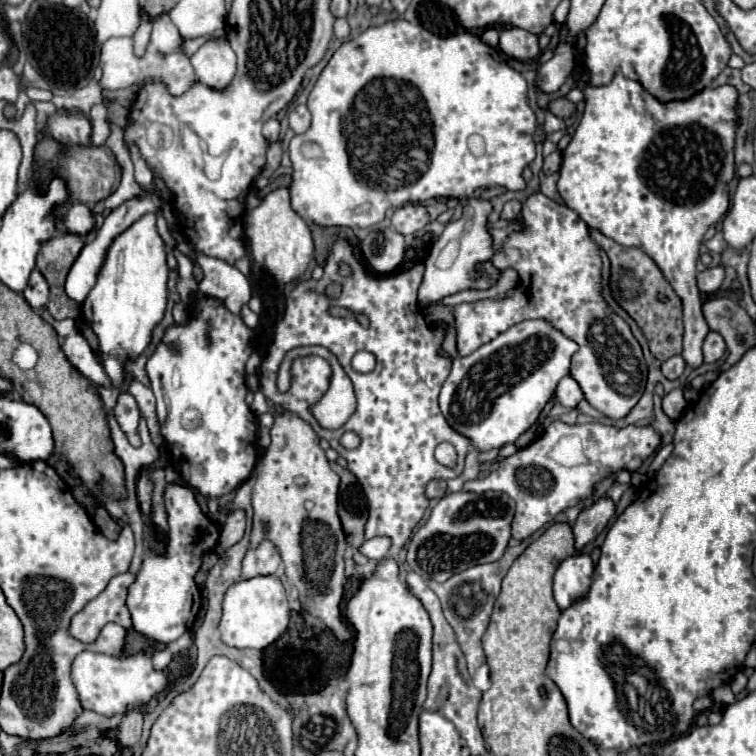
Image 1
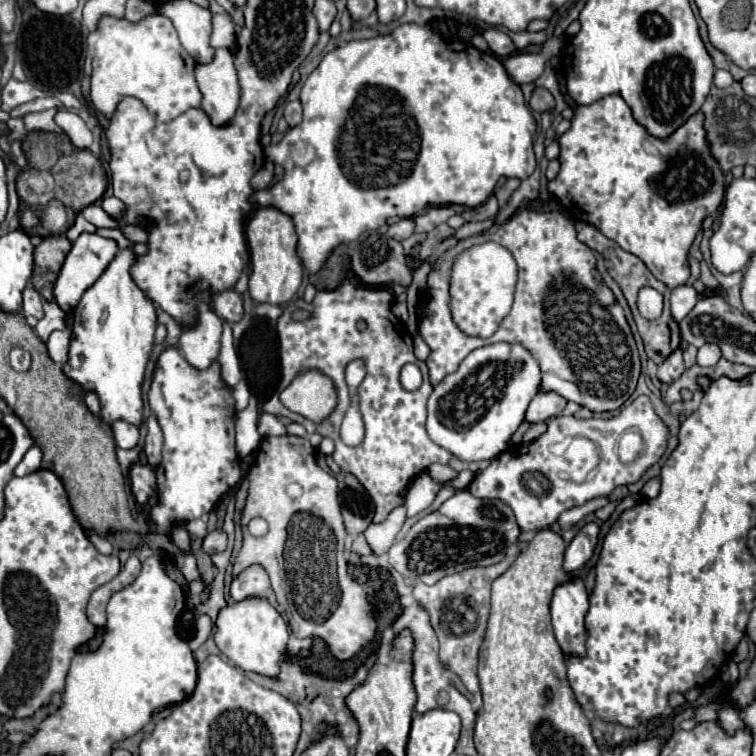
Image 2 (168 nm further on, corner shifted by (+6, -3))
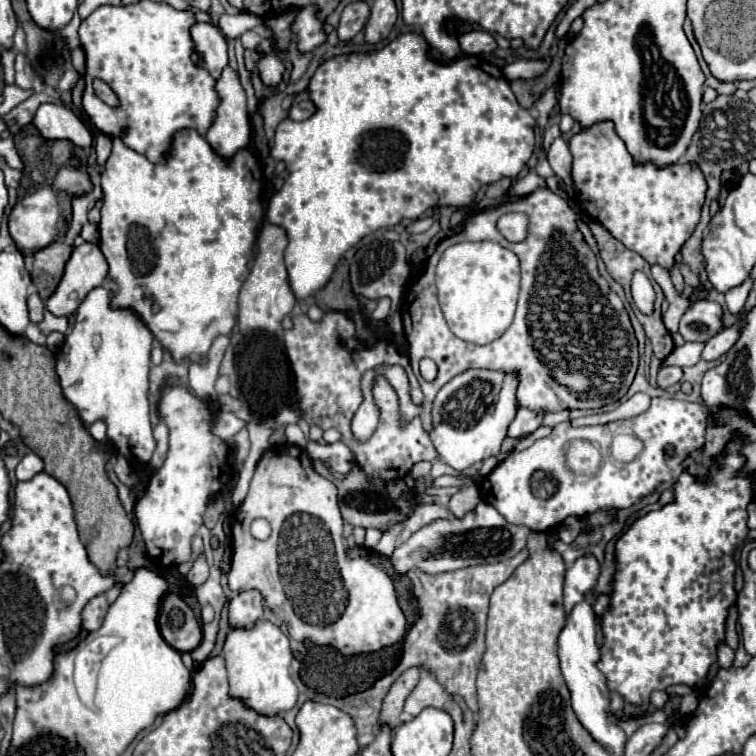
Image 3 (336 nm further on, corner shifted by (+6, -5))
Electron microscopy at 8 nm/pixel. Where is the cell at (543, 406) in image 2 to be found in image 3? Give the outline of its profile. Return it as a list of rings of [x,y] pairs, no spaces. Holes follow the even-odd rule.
[[[520,408],[516,412],[516,418],[512,420],[510,428],[508,428],[508,436],[510,438],[522,438],[522,436],[528,436],[532,434],[534,430],[538,430],[542,426],[542,414],[536,414],[532,410],[526,410],[526,408]]]

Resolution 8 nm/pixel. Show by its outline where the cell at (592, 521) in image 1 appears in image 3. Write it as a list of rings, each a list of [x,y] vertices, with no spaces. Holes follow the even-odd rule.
[[[594,556],[578,558],[568,570],[566,570],[566,582],[564,582],[564,610],[566,614],[572,612],[572,608],[580,602],[584,602],[590,594],[594,594],[594,586],[600,576],[600,564]]]

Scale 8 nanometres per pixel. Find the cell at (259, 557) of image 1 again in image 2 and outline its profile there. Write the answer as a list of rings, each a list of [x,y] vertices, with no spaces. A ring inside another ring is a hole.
[[[252,564],[246,570],[242,570],[230,586],[230,596],[234,600],[246,598],[248,594],[260,594],[264,596],[266,590],[270,588],[270,578],[268,572],[260,564]]]

